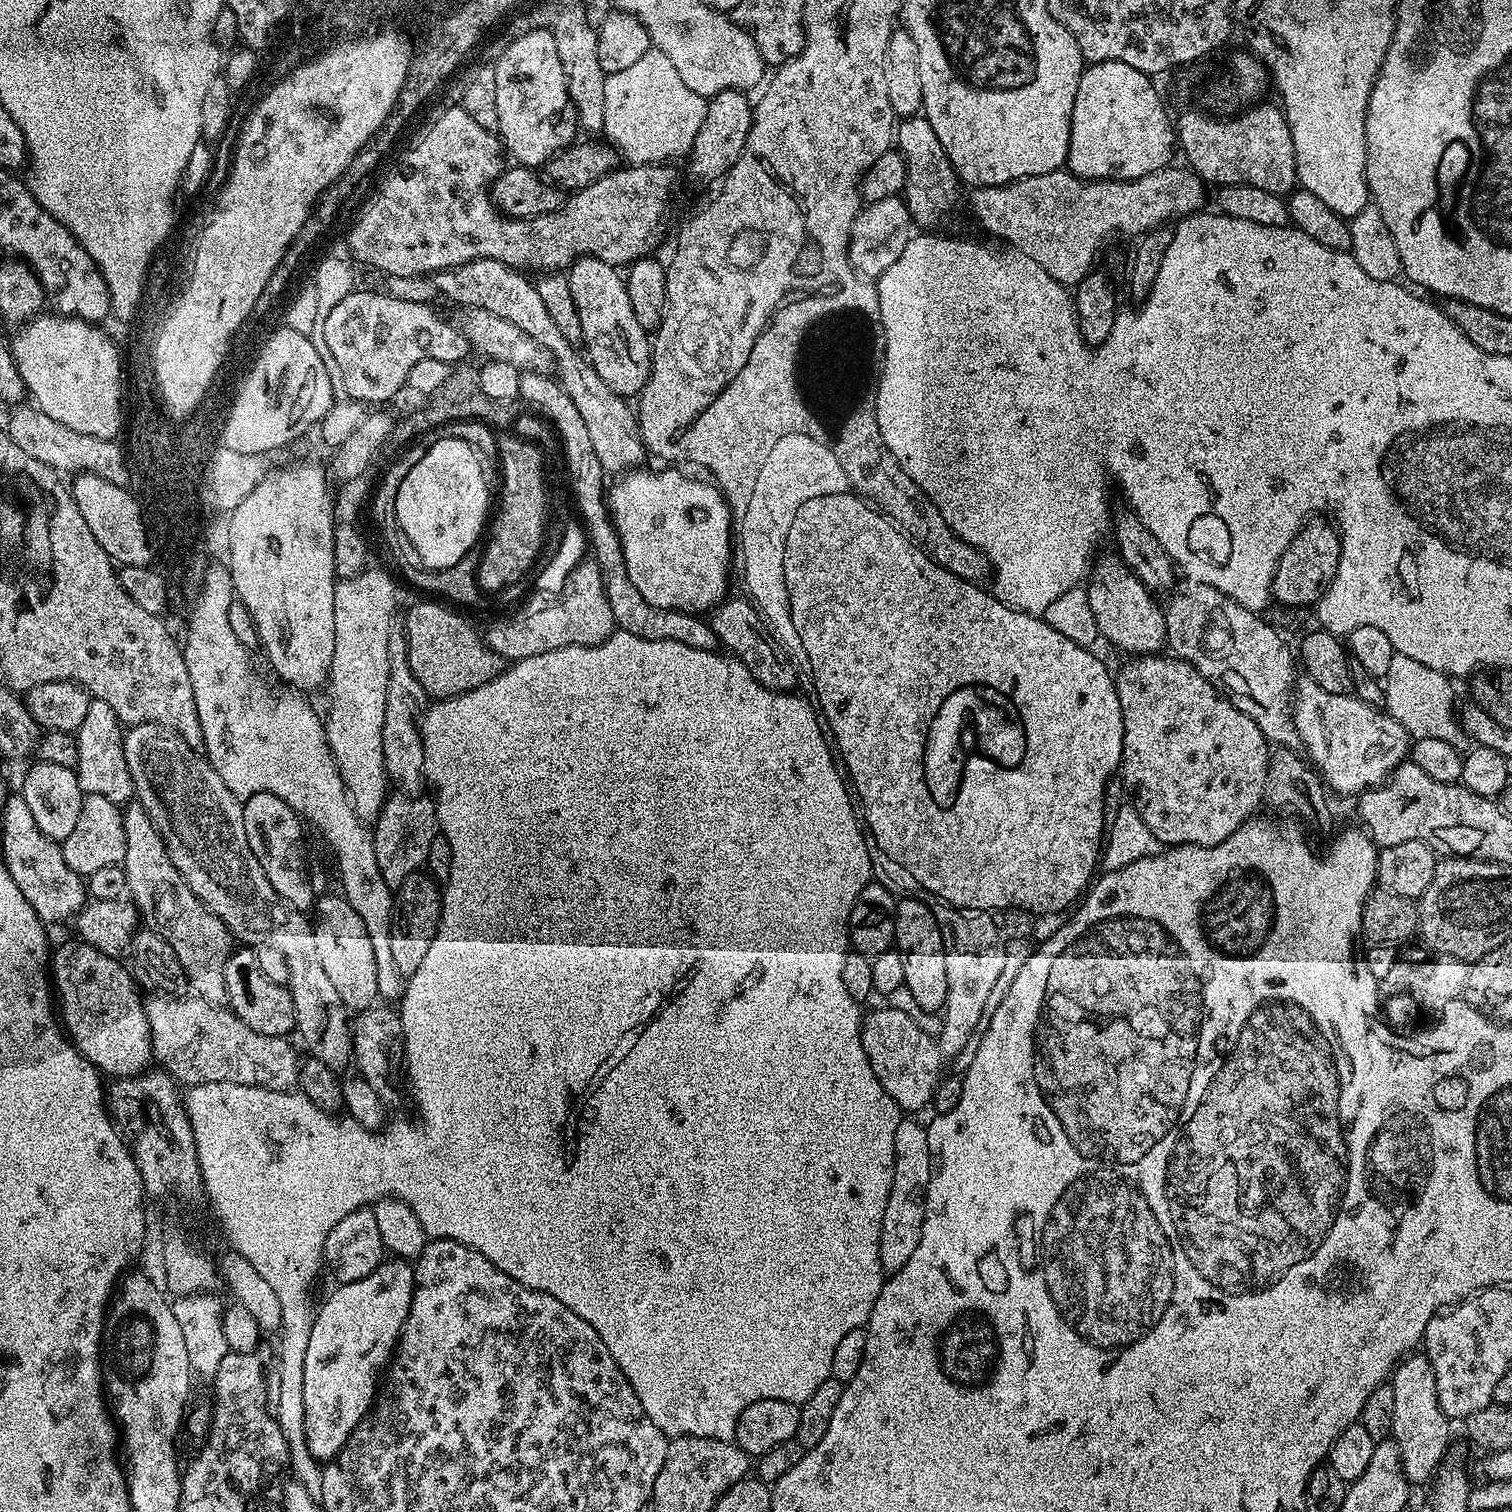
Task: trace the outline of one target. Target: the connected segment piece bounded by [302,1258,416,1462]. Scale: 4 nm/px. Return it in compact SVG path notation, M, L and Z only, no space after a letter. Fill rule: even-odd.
M385 1259L366 1278L358 1282L336 1284L324 1305L315 1309L310 1330L310 1346L306 1346L306 1367L302 1374L304 1402L306 1402L306 1446L315 1460L327 1462L342 1450L350 1434L362 1422L377 1395L382 1373L387 1369L400 1332L410 1310L412 1292L416 1289L416 1273L409 1261Z

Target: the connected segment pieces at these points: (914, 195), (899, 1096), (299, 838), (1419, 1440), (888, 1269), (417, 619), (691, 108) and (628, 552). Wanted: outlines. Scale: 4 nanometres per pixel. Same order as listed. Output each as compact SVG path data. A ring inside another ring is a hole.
M917 114L915 116L903 117L897 123L894 129L894 144L899 151L904 154L906 162L906 182L904 183L904 191L902 193L906 206L912 215L913 225L922 227L924 230L932 230L935 224L940 224L952 211L956 208L956 199L959 198L960 192L956 189L958 185L958 177L956 171L952 169L950 158L946 154L946 150L942 150L942 142L938 142L938 134L934 134L934 126L930 126L930 122L923 116Z
M889 1006L876 1008L872 1013L863 1017L860 1025L860 1037L862 1038L862 1050L866 1050L866 1058L870 1062L870 1070L874 1070L874 1078L882 1082L882 1090L894 1098L894 1102L905 1113L920 1114L923 1108L927 1109L932 1103L932 1095L936 1085L945 1075L944 1048L924 1028L916 1025L917 1021L909 1015L898 1014Z
M265 792L252 795L243 805L247 842L266 878L289 907L295 911L309 911L315 903L316 893L314 894L306 864L301 817L282 798Z
M1409 1354L1403 1357L1392 1369L1390 1383L1394 1390L1394 1422L1390 1439L1402 1454L1402 1470L1409 1485L1427 1485L1435 1477L1438 1467L1444 1463L1450 1447L1450 1421L1445 1416L1442 1406L1438 1406L1434 1370L1428 1357L1423 1354Z
M901 1119L898 1130L894 1130L894 1150L896 1151L894 1178L890 1186L890 1198L886 1202L886 1214L882 1218L882 1234L880 1235L880 1245L878 1246L878 1258L882 1262L885 1273L888 1274L902 1270L902 1266L906 1266L906 1262L910 1259L910 1254L914 1254L914 1249L918 1247L918 1238L922 1238L924 1199L926 1198L928 1183L932 1177L932 1155L930 1154L928 1129L923 1123L919 1124L916 1120L919 1119Z
M440 602L432 603L436 604L414 605L402 621L402 627L408 639L410 670L414 670L414 678L422 682L422 690L433 701L466 694L504 671L505 661L487 644L481 633L479 636L456 613L459 611Z
M650 50L626 70L607 73L604 81L606 110L603 135L623 159L625 156L628 164L662 164L671 161L671 156L683 157L692 151L694 138L698 136L698 130L708 113L708 100L694 94L694 90L682 82L678 70L674 70L674 62L670 62L666 54Z
M672 466L665 468L668 468L665 472L634 470L617 479L620 481L613 488L611 485L606 496L609 511L622 542L626 572L638 594L650 606L667 612L704 614L729 595L728 564L730 568L734 560L734 516L715 483L683 476Z

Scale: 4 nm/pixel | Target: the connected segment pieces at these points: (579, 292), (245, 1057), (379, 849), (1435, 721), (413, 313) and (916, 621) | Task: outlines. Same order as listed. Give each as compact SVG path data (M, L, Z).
M581 256L567 269L570 294L574 297L574 306L578 306L578 318L582 321L580 340L586 349L586 359L598 370L598 378L610 386L610 390L625 398L639 397L646 386L648 375L652 369L652 350L649 333L638 326L638 318L634 318L634 309L630 306L630 294L623 275L618 273L617 265L602 262L597 256Z
M152 994L145 999L144 1009L155 1061L160 1062L159 1067L181 1085L234 1082L238 1086L291 1092L300 1083L302 1056L292 1049L293 1041L250 1030L250 1026L224 1004L211 1004L195 994L184 994L179 998Z
M393 795L384 801L384 809L371 829L378 870L382 870L382 878L386 878L389 888L393 890L427 865L430 842L438 835L436 802L429 797L427 800L426 796Z
M1393 654L1390 658L1390 670L1382 678L1384 685L1384 703L1388 715L1394 717L1408 732L1413 741L1422 738L1439 738L1441 742L1450 742L1450 746L1463 749L1466 744L1464 729L1460 727L1458 719L1458 703L1452 693L1453 681L1438 670L1430 670L1430 666L1422 666L1422 662L1414 662L1414 658L1406 658Z
M381 290L346 294L325 322L325 340L338 362L347 399L365 406L384 406L407 385L410 369L422 358L438 358L438 362L453 366L467 358L470 345L462 330L434 309L432 304L390 298Z
M855 493L812 500L811 504L806 505L800 511L790 532L790 539L788 539L788 584L792 592L791 606L796 612L794 636L798 641L799 649L808 648L808 656L812 656L812 669L816 671L816 680L813 686L816 688L817 697L824 700L824 708L827 708L826 713L822 715L822 720L834 741L835 751L846 769L847 779L858 797L863 823L866 825L874 844L874 839L876 839L877 846L882 851L888 852L889 858L894 863L901 864L926 891L933 892L931 894L933 897L943 900L945 904L950 904L954 908L968 908L971 912L987 912L989 914L995 913L995 908L1021 908L1022 911L1035 915L1052 911L1067 913L1085 895L1086 889L1093 883L1094 877L1097 875L1098 861L1101 859L1102 853L1102 841L1106 836L1103 822L1104 788L1109 780L1117 775L1122 758L1122 746L1124 745L1122 706L1118 702L1116 682L1113 673L1111 671L1108 673L1107 666L1095 656L1095 651L1070 642L1070 638L1058 634L1058 630L1054 630L1054 626L1050 626L1041 617L1031 616L1025 612L1015 612L1014 609L1007 608L1001 600L997 600L992 595L991 591L984 589L983 592L983 587L980 584L971 584L969 580L963 580L950 574L950 570L946 570L941 564L933 562L931 556L916 541L901 532L887 516L873 508L865 497Z

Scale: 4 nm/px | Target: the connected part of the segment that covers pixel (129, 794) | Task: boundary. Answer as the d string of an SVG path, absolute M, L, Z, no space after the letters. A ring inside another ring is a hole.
M93 698L90 702L90 710L86 710L86 718L83 719L82 726L74 735L78 746L76 777L84 793L102 794L102 798L118 806L129 803L136 795L136 787L126 766L124 732L114 710L110 710L106 702Z

